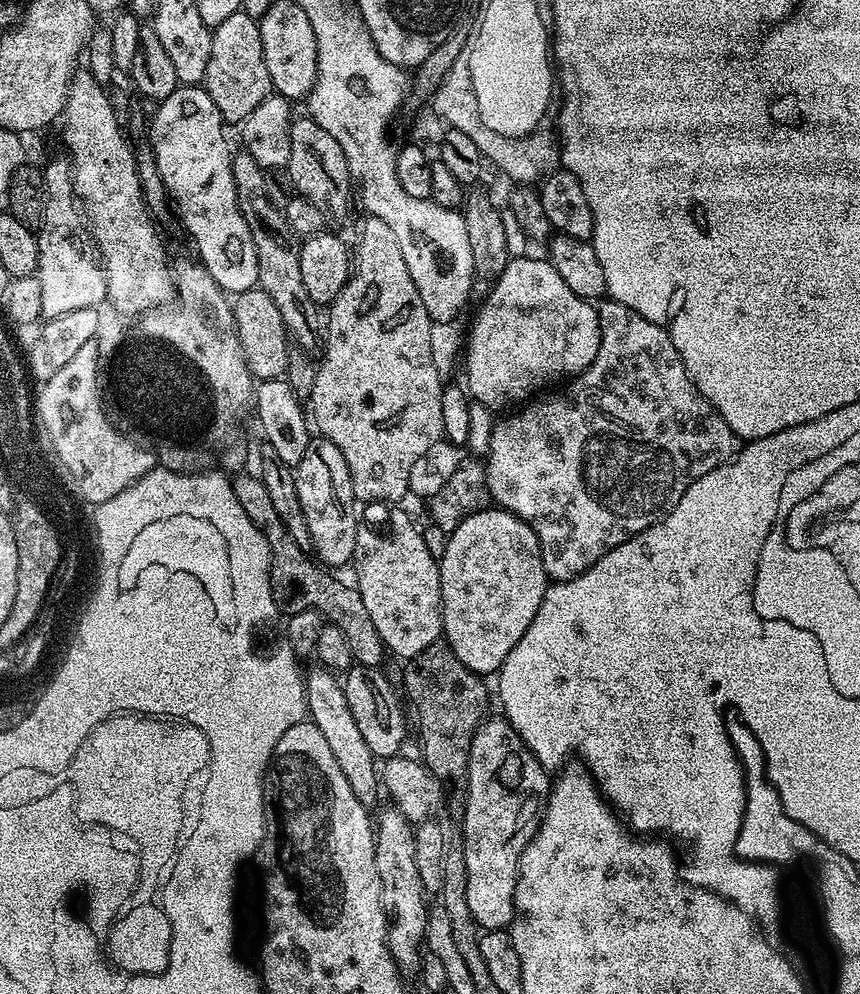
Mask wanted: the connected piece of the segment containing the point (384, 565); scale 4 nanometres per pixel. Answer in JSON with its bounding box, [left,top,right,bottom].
[355,513,444,658]

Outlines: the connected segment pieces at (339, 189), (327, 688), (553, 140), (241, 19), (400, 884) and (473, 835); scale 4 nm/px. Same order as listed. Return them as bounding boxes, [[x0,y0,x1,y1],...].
[[286,114,354,221],[304,666,378,806],[448,96,561,185],[202,11,273,122],[374,806,430,973],[464,718,550,932]]

